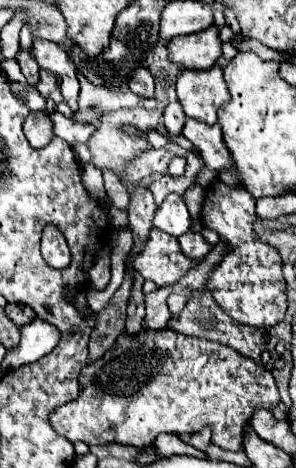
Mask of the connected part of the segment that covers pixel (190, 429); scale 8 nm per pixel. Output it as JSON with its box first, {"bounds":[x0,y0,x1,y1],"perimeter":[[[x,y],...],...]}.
{"bounds":[51,329,279,451],"perimeter":[[[143,329],[137,337],[129,337],[127,333],[123,333],[115,343],[113,347],[103,355],[99,357],[97,361],[93,363],[87,363],[79,375],[79,397],[71,403],[65,403],[63,407],[59,407],[55,413],[51,413],[51,425],[57,429],[57,433],[63,433],[63,437],[67,437],[69,441],[83,441],[87,445],[103,445],[103,443],[121,443],[121,445],[135,445],[139,449],[151,445],[157,435],[161,433],[197,433],[201,431],[205,425],[211,425],[213,427],[213,443],[217,443],[219,447],[223,449],[229,449],[229,451],[237,451],[241,449],[241,443],[243,443],[243,429],[249,425],[249,419],[253,415],[253,411],[257,407],[265,407],[265,409],[273,409],[277,403],[279,403],[279,391],[277,391],[277,385],[275,385],[275,379],[271,375],[271,371],[265,367],[265,365],[259,365],[255,363],[253,359],[241,355],[239,351],[223,345],[223,343],[217,343],[217,341],[209,341],[209,339],[201,339],[201,337],[187,337],[187,335],[181,335],[181,333],[175,333],[171,329],[163,329],[163,331],[149,331],[149,329]]]}

